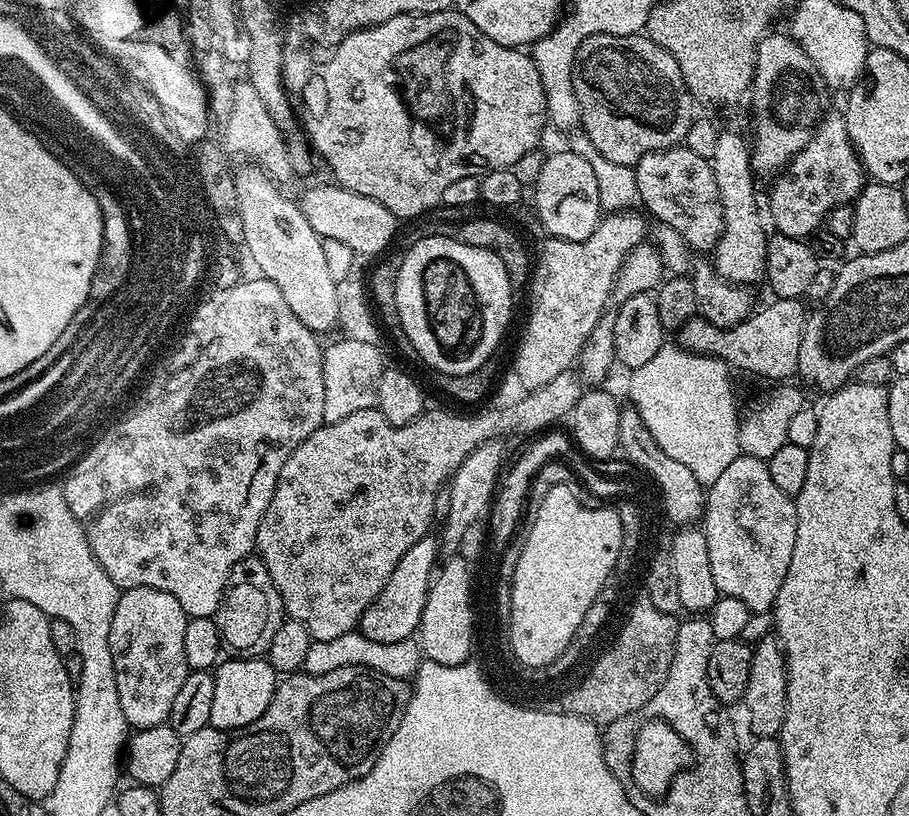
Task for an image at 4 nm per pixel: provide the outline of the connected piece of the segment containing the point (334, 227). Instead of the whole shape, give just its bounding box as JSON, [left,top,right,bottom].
[299,183,398,258]

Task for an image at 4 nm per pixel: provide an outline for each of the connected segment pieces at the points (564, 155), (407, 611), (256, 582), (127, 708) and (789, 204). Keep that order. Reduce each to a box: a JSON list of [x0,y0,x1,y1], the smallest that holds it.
[[534,150,602,242],[358,536,442,642],[218,554,284,658],[110,588,190,729],[768,115,866,240]]

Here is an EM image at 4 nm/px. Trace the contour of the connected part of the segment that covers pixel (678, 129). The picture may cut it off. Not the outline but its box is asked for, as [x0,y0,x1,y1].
[572,34,698,165]

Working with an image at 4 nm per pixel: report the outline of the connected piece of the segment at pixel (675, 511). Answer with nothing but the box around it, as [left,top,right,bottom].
[618,406,706,526]

